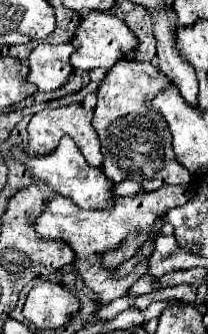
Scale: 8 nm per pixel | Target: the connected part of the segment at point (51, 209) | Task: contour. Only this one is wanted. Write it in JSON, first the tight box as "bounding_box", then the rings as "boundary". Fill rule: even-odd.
{"bounding_box":[35,186,189,304],"boundary":[[[163,186],[157,192],[139,192],[135,196],[115,196],[113,206],[99,210],[99,208],[79,208],[75,206],[69,198],[51,192],[45,204],[45,210],[37,216],[35,220],[35,230],[37,234],[41,234],[41,238],[61,238],[65,240],[73,252],[75,252],[75,262],[73,262],[73,270],[83,278],[85,286],[99,296],[99,304],[109,304],[115,298],[121,298],[127,294],[129,286],[141,278],[147,272],[147,262],[139,264],[135,272],[131,272],[125,280],[117,280],[115,278],[115,270],[109,272],[101,266],[101,254],[117,248],[131,232],[139,230],[143,234],[143,240],[147,238],[147,234],[153,228],[153,220],[161,214],[165,214],[169,208],[173,206],[181,206],[183,202],[189,200],[189,188],[187,186]]]}

